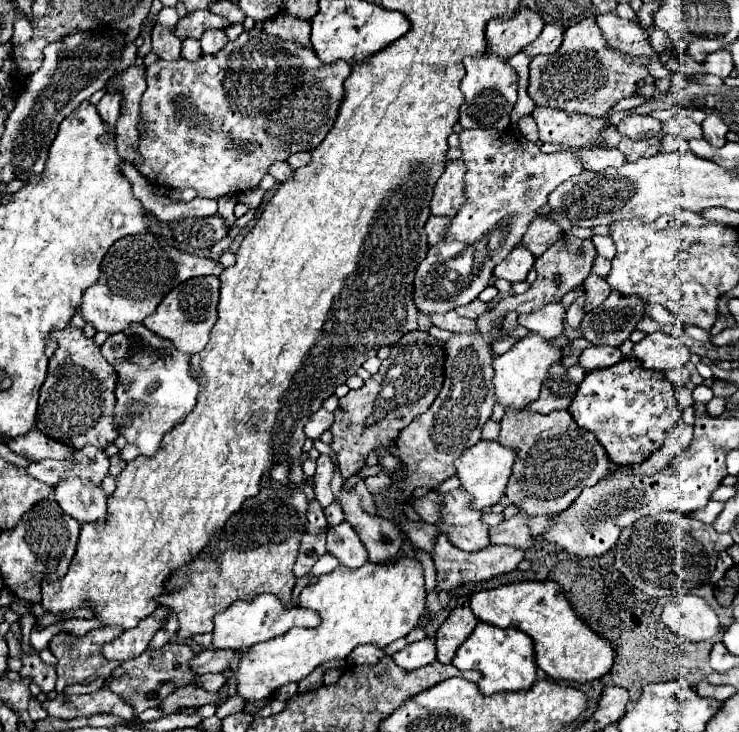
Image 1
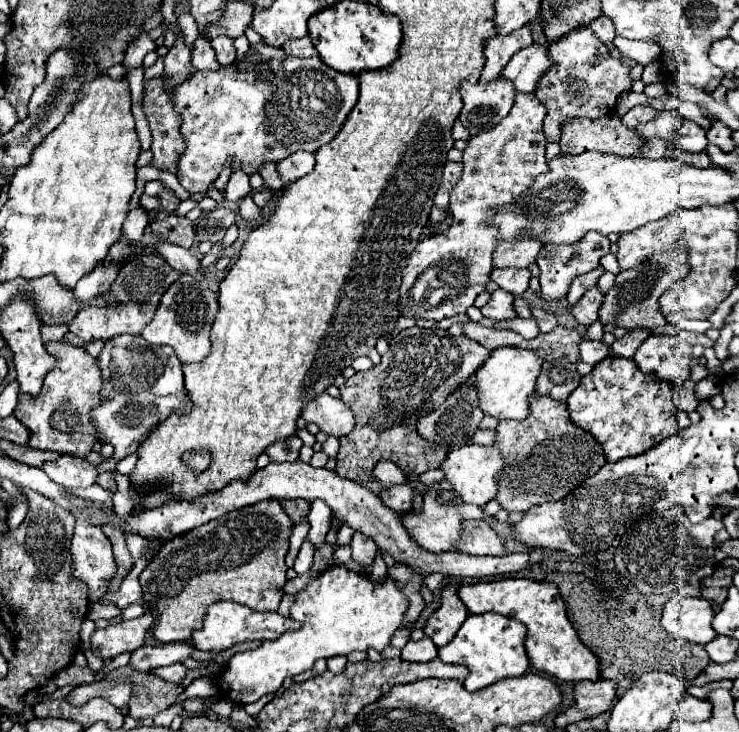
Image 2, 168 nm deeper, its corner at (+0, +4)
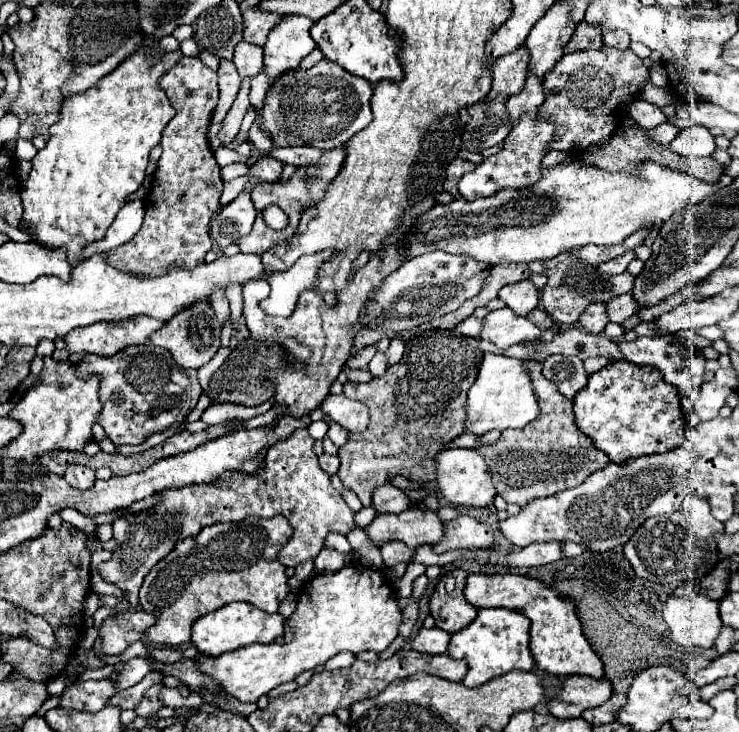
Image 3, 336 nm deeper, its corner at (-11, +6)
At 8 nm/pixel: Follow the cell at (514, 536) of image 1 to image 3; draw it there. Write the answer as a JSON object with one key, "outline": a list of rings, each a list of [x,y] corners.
{"outline":[[[457,516],[443,524],[443,540],[433,544],[433,550],[437,554],[449,552],[449,550],[473,550],[473,548],[487,548],[493,544],[491,530],[485,528],[485,524],[477,522],[471,516]]]}

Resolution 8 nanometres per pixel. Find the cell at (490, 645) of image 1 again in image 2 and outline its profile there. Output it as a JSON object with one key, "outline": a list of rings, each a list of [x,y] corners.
{"outline":[[[470,614],[454,640],[438,650],[438,658],[450,664],[468,666],[470,674],[464,680],[464,686],[470,692],[486,688],[504,678],[516,678],[526,674],[530,660],[524,648],[526,626],[514,618],[502,614]]]}

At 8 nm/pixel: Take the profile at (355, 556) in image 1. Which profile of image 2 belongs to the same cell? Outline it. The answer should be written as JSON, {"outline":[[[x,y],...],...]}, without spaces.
{"outline":[[[354,532],[350,548],[352,548],[352,560],[362,564],[362,566],[368,566],[368,564],[372,564],[378,546],[376,546],[376,542],[372,538],[364,536],[362,532]]]}

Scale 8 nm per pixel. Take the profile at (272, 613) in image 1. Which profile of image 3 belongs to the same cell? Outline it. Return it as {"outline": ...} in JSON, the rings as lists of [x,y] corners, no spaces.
{"outline":[[[231,602],[207,616],[195,620],[191,628],[191,644],[207,656],[219,656],[229,650],[237,650],[249,644],[271,644],[275,638],[283,636],[283,616],[267,614],[249,602]]]}

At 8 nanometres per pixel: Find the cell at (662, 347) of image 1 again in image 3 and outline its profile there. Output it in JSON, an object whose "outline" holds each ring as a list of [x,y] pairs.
{"outline":[[[667,334],[659,338],[637,338],[635,342],[619,342],[619,348],[625,354],[625,360],[637,364],[637,366],[651,366],[663,374],[663,380],[671,386],[677,388],[679,396],[691,398],[693,402],[699,398],[699,390],[703,384],[703,366],[705,358],[695,356],[695,358],[685,358],[689,352],[687,350],[697,350],[693,348],[685,338],[677,334]]]}

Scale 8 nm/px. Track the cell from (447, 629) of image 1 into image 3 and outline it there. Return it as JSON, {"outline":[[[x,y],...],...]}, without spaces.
{"outline":[[[461,568],[445,572],[429,600],[429,610],[435,618],[435,626],[447,630],[449,634],[463,630],[477,616],[477,608],[471,606],[463,596],[465,582],[467,572]]]}

